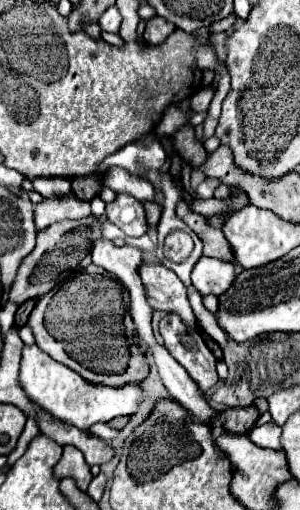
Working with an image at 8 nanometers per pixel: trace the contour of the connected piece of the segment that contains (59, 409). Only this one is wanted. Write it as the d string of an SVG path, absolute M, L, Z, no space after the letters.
M24 345L22 347L22 361L20 361L20 385L26 395L44 407L56 419L68 421L78 429L88 429L94 423L108 423L118 415L134 415L138 405L144 399L144 391L138 385L124 385L120 389L106 387L106 385L92 385L78 377L66 365L54 361L50 355L42 353L38 345Z

